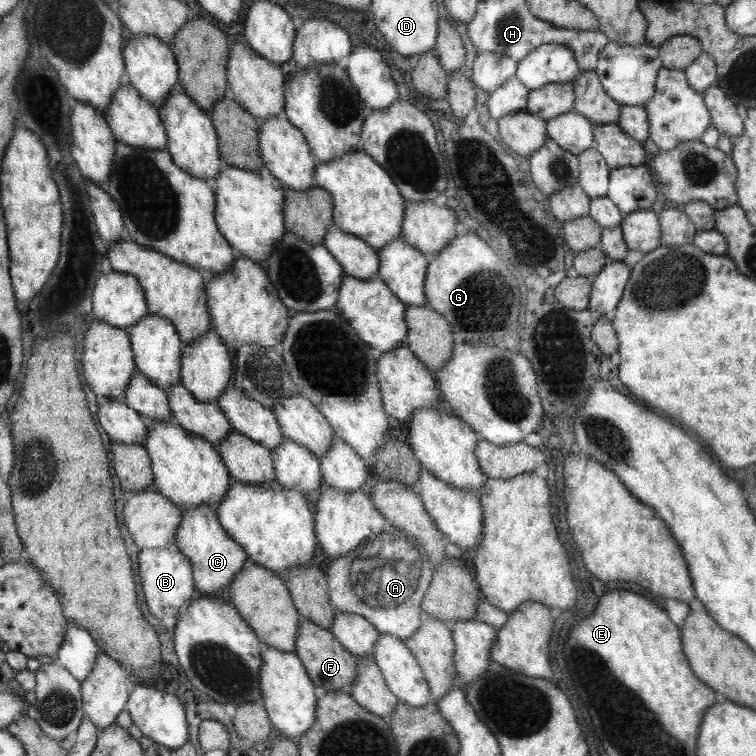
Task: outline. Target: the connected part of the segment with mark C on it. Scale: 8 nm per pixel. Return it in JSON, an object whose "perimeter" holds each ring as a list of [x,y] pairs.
{"perimeter":[[[202,504],[187,511],[182,511],[182,522],[178,534],[175,534],[175,544],[187,560],[194,566],[195,588],[203,596],[230,586],[231,579],[243,570],[245,562],[249,561],[246,551],[222,527],[218,520],[217,506]]]}

